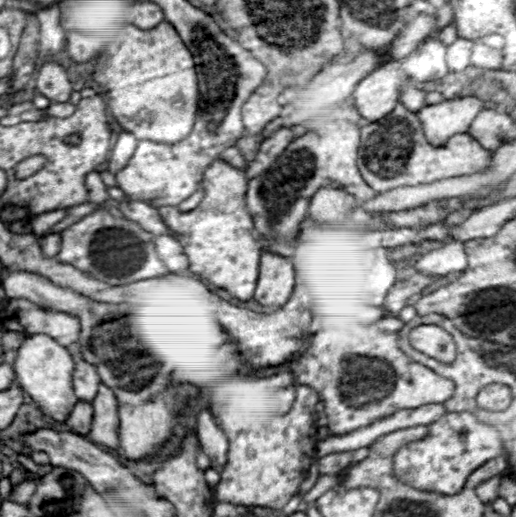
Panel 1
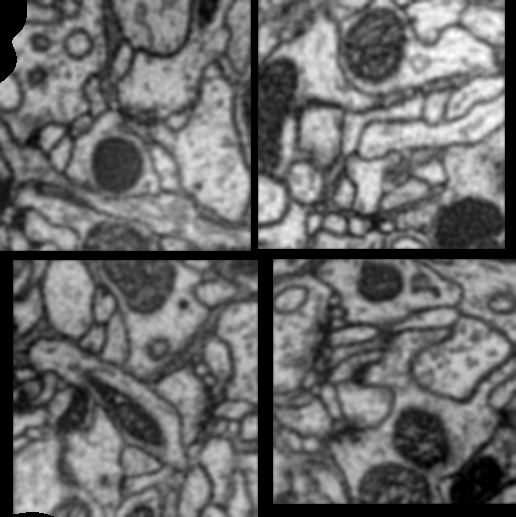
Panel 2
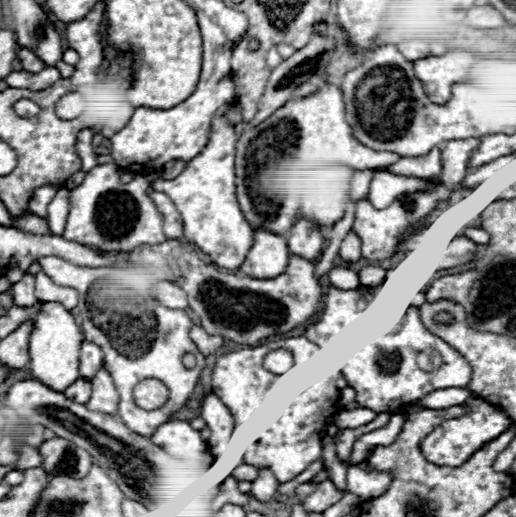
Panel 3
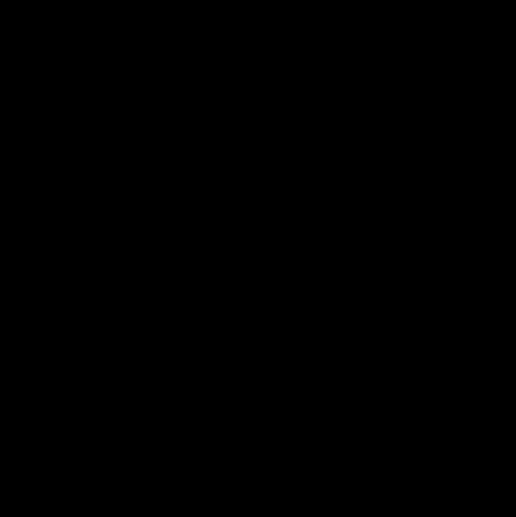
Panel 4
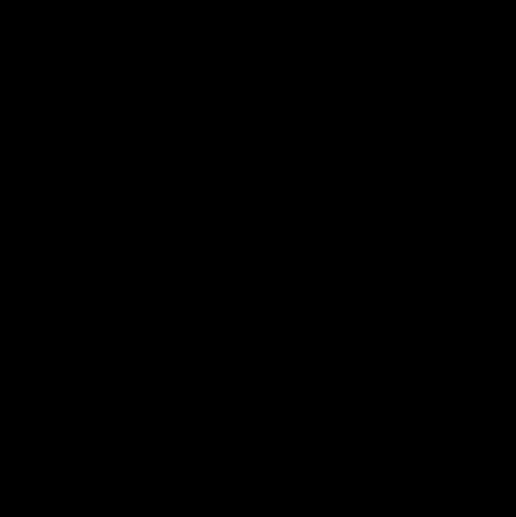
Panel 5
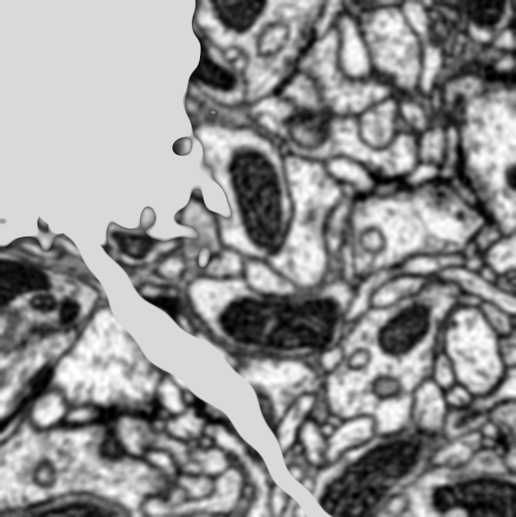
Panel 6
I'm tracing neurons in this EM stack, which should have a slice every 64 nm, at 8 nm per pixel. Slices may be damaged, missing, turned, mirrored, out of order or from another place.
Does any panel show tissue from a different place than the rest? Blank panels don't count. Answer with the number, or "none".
none

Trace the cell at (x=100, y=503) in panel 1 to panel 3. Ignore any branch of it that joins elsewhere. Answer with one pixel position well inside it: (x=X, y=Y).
(x=85, y=515)

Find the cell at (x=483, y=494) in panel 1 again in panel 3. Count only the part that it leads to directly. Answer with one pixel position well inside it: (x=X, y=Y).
(x=506, y=458)

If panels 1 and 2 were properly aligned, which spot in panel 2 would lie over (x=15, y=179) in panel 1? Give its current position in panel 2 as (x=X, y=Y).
(x=25, y=87)

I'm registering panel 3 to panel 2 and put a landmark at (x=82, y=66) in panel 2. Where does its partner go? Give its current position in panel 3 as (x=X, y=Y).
(x=75, y=125)

